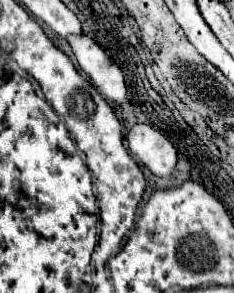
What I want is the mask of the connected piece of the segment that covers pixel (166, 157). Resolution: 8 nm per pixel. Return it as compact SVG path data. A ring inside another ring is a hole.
M137 124L127 136L131 154L145 164L157 178L171 178L175 174L177 150L173 144L157 130L147 124Z

